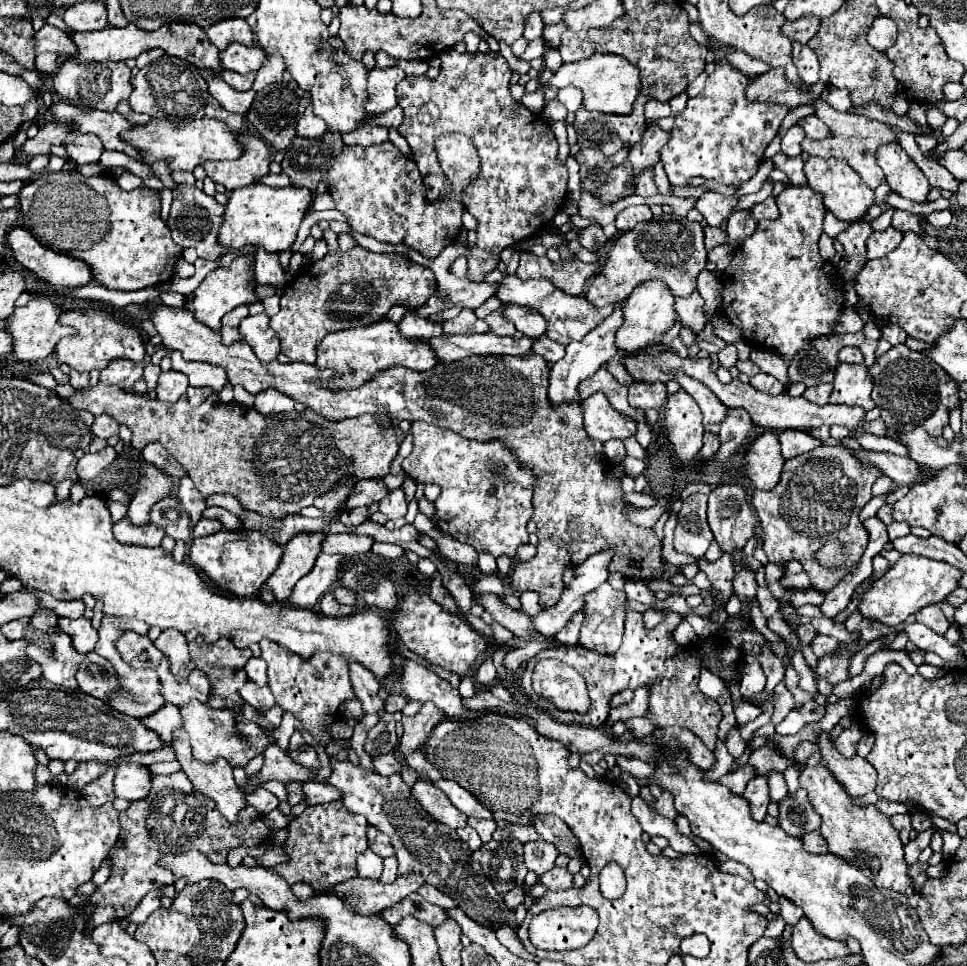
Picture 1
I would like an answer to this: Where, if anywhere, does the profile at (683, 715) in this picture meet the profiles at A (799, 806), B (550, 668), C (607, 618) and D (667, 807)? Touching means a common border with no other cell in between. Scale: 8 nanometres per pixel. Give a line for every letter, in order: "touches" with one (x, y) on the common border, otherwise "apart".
A: apart
B: touches (580, 675)
C: touches (617, 649)
D: apart

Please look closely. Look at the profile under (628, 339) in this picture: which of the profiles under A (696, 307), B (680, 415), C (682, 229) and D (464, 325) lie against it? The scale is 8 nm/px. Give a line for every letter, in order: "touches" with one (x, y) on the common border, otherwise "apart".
A: touches (674, 307)
B: apart
C: touches (651, 279)
D: apart

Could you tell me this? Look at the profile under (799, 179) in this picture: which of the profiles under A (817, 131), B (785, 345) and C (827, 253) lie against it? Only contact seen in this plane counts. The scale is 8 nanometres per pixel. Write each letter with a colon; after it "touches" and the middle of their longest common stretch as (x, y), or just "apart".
A: apart
B: touches (797, 185)
C: apart

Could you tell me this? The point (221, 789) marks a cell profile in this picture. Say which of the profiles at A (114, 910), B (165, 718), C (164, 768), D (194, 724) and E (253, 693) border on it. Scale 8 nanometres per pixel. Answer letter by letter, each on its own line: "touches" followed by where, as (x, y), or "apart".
A: touches (202, 793)
B: touches (173, 733)
C: touches (179, 763)
D: touches (199, 759)
E: apart

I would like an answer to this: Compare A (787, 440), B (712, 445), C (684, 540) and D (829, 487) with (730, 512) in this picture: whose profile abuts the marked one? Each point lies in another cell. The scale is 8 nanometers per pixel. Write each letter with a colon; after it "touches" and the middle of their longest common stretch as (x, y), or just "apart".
A: apart
B: apart
C: touches (707, 519)
D: touches (755, 514)

